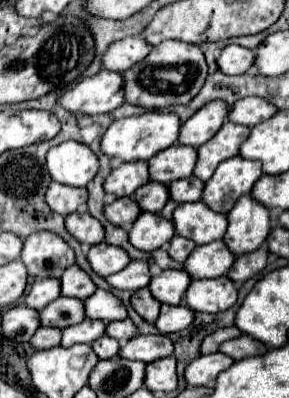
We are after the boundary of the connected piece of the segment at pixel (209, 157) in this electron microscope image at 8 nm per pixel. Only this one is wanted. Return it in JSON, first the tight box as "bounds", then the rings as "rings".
{"bounds":[194,121,250,181],"rings":[[[226,121],[210,141],[198,147],[198,161],[194,167],[194,175],[202,181],[208,181],[220,161],[238,155],[238,149],[242,141],[248,137],[248,133],[250,127],[230,125],[230,121]]]}

